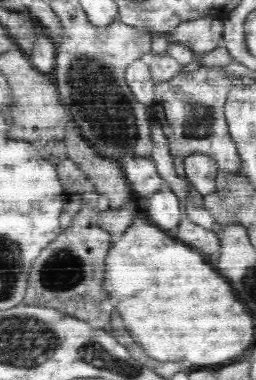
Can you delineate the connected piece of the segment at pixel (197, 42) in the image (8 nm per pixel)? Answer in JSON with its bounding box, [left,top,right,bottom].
[167,17,224,56]

